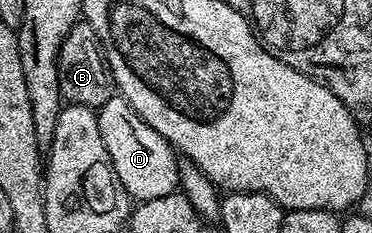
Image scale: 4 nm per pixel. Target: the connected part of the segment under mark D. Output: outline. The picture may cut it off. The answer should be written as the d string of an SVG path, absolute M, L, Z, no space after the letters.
M124 98L109 99L104 106L97 108L97 112L104 149L108 149L116 177L120 177L120 185L124 185L131 200L147 203L156 197L175 194L179 190L180 159L169 141L149 127Z

